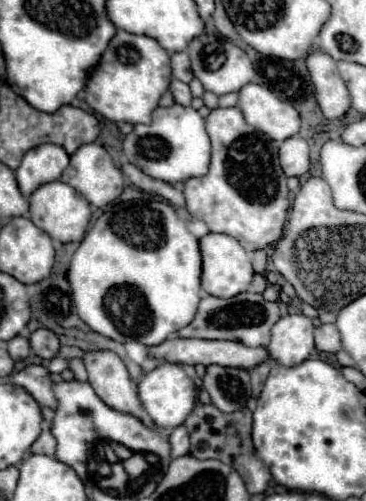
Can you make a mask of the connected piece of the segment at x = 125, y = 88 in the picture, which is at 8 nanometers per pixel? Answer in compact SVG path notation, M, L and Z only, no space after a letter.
M118 31L110 39L100 61L90 71L86 79L84 99L96 113L110 121L126 121L132 125L150 123L150 115L158 107L162 93L168 91L170 79L170 53L162 49L156 39Z

